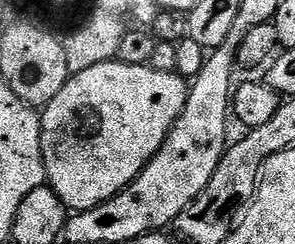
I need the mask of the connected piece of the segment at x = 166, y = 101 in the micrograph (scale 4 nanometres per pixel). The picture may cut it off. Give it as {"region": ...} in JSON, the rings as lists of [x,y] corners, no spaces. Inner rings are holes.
{"region":[[[114,59],[107,63],[99,63],[95,67],[87,67],[87,71],[79,71],[72,74],[68,83],[63,87],[63,91],[59,91],[59,95],[55,95],[55,99],[51,99],[51,103],[44,106],[41,113],[41,150],[45,160],[45,180],[67,210],[80,211],[83,209],[94,209],[95,206],[102,205],[107,199],[111,199],[123,192],[140,175],[143,167],[147,167],[147,163],[159,151],[159,147],[163,147],[165,136],[169,134],[175,119],[179,119],[179,115],[187,103],[189,85],[181,76],[180,72],[160,73],[155,71],[150,64],[128,65]]]}

